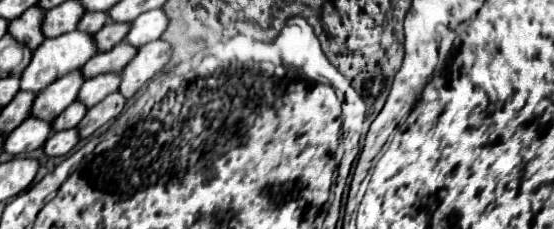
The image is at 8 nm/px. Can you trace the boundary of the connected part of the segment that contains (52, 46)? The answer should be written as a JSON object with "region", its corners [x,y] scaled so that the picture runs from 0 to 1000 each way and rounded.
{"region":[[[121,140],[110,148],[103,166],[85,166],[63,227],[60,227],[60,262],[56,279],[42,306],[38,323],[38,393],[56,393],[56,402],[74,402],[81,393],[88,367],[96,367],[96,349],[143,306],[161,253],[168,253],[175,236],[175,201],[168,175],[168,148],[157,140]]]}

